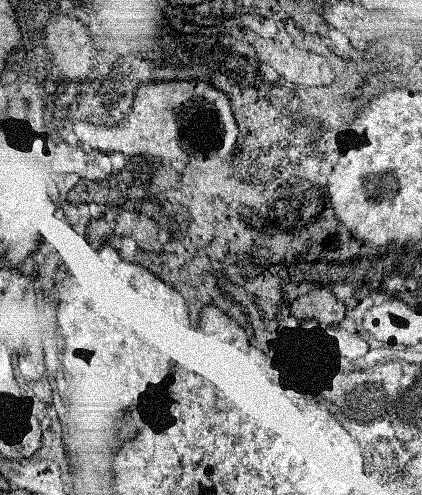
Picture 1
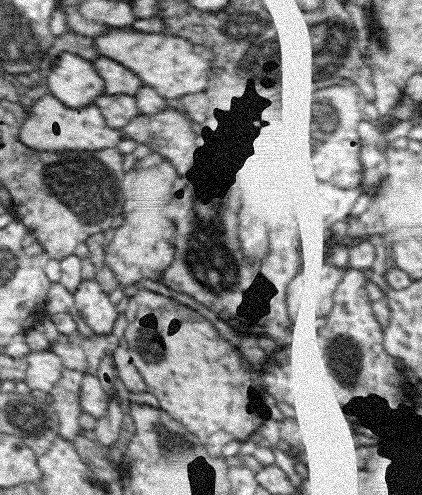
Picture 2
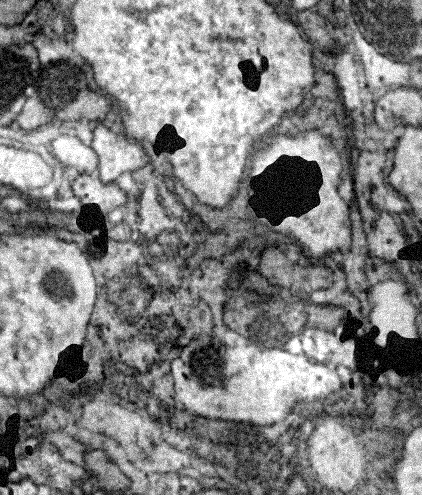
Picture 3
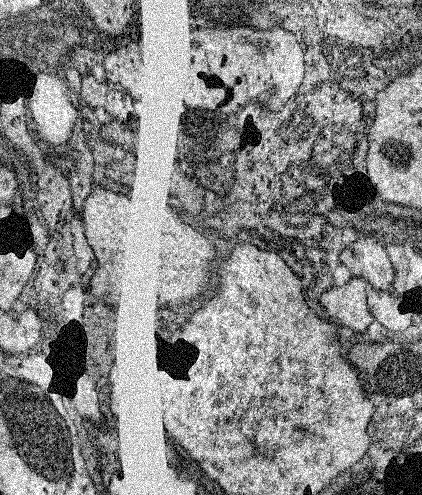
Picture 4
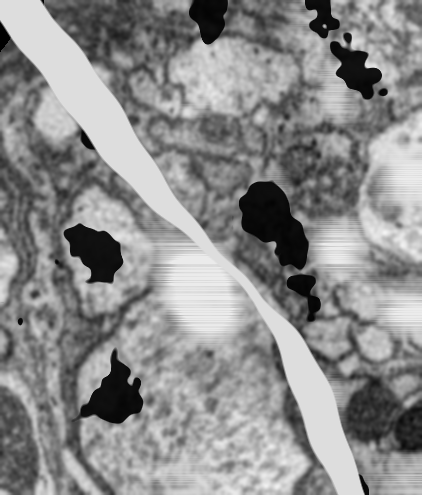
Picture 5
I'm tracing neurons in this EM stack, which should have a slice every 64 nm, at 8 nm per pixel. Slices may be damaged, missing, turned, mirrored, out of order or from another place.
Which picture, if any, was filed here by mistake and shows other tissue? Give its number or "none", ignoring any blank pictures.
2

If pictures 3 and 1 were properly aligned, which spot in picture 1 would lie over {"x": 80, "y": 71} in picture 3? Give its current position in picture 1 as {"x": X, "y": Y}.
{"x": 345, "y": 415}

